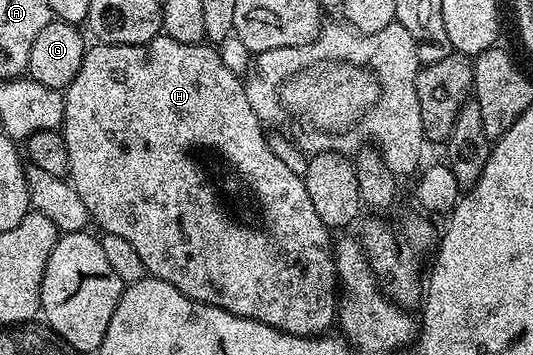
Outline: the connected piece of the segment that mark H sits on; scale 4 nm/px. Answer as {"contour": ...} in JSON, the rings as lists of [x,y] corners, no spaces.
{"contour":[[[161,36],[150,40],[146,44],[122,44],[121,46],[109,46],[107,44],[92,44],[85,49],[84,59],[82,60],[82,68],[78,68],[78,76],[74,76],[74,80],[68,85],[68,89],[63,91],[64,96],[64,125],[62,133],[66,140],[66,149],[70,151],[70,168],[68,169],[68,178],[73,188],[75,188],[82,198],[86,208],[88,209],[88,217],[93,223],[97,222],[101,226],[103,233],[113,233],[114,236],[120,236],[126,240],[138,252],[138,257],[142,260],[145,271],[153,278],[161,278],[170,284],[174,284],[174,288],[178,288],[178,292],[182,292],[187,298],[192,298],[196,302],[205,302],[211,306],[222,308],[226,312],[230,312],[234,316],[242,316],[243,318],[253,318],[262,324],[270,324],[274,328],[278,328],[287,334],[294,336],[302,336],[303,338],[314,338],[323,335],[325,332],[333,329],[334,323],[338,318],[338,279],[336,277],[336,259],[334,257],[334,238],[330,233],[330,228],[326,224],[322,224],[322,220],[318,220],[318,212],[314,212],[314,204],[310,200],[310,192],[306,192],[306,184],[303,177],[299,173],[296,174],[272,151],[272,146],[268,143],[265,127],[262,125],[260,117],[254,112],[254,108],[250,108],[250,100],[246,100],[246,92],[244,91],[244,82],[224,63],[224,58],[219,54],[217,47],[212,44],[182,44],[178,40],[167,36]]]}

